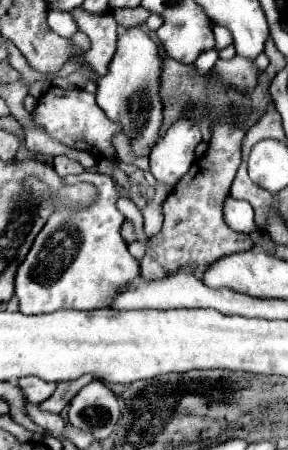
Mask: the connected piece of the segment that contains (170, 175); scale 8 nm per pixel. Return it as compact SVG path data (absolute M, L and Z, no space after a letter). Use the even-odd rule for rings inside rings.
M187 118L175 122L149 156L151 172L159 182L175 186L195 160L195 144L201 142L199 126Z

